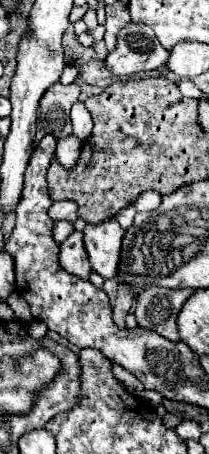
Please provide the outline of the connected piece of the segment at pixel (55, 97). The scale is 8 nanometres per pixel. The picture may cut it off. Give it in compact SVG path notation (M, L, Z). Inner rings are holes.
M55 82L41 98L39 102L39 120L45 132L53 134L57 140L67 138L71 134L71 122L69 122L69 110L75 102L79 102L81 86L77 82L73 84L61 84Z

